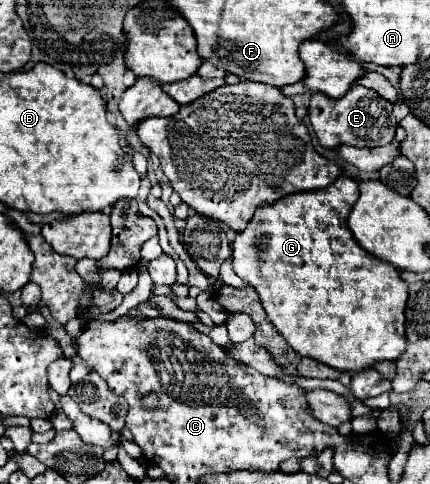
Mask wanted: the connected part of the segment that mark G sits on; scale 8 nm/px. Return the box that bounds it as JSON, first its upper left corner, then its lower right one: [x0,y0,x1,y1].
[233,177,409,373]

